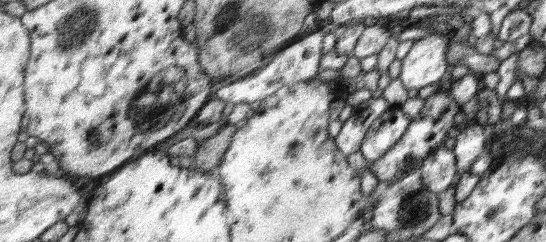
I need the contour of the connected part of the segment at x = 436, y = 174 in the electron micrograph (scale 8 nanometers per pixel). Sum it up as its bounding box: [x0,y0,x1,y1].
[420,147,458,194]

